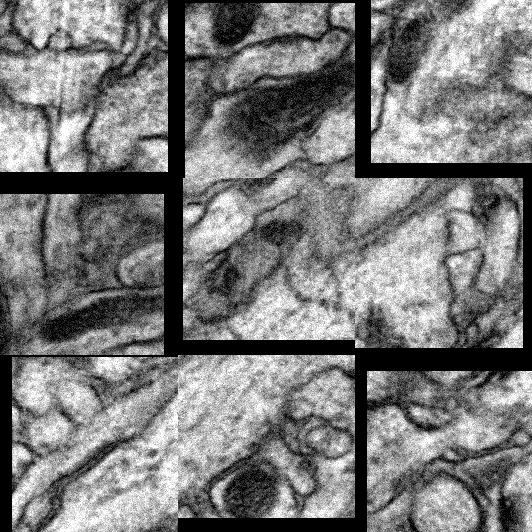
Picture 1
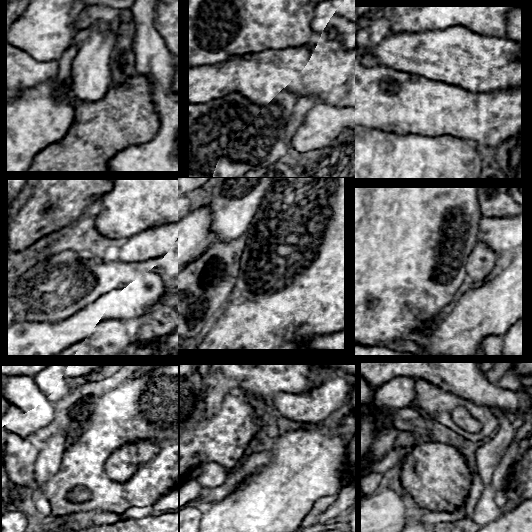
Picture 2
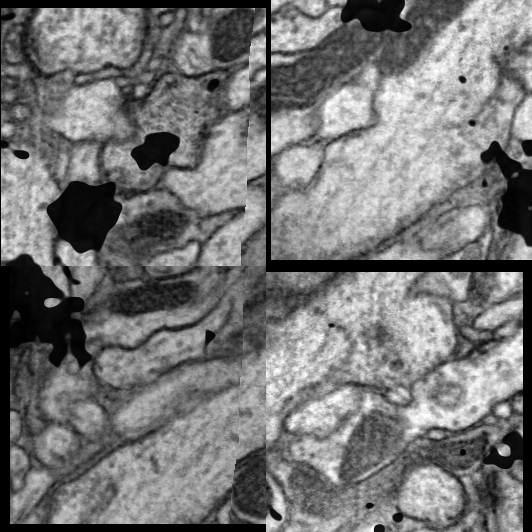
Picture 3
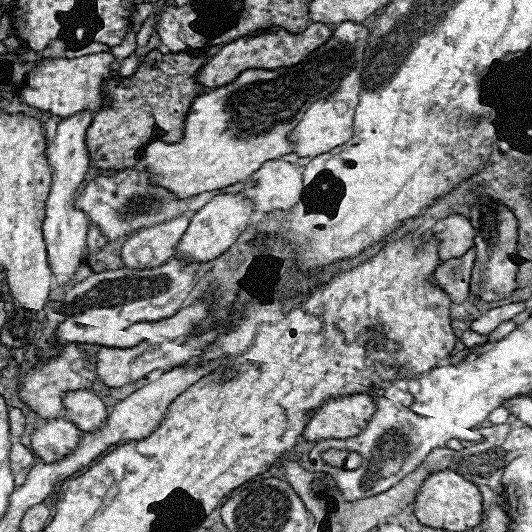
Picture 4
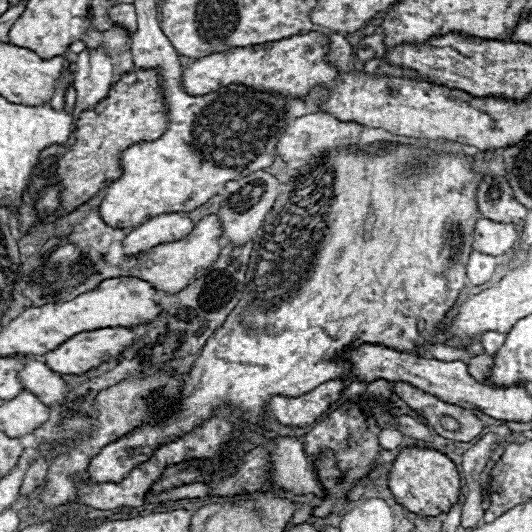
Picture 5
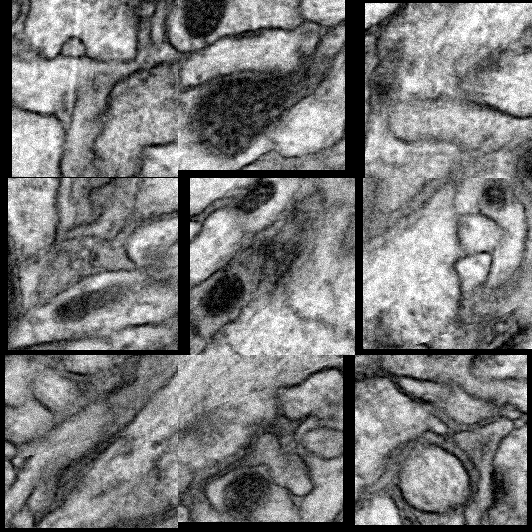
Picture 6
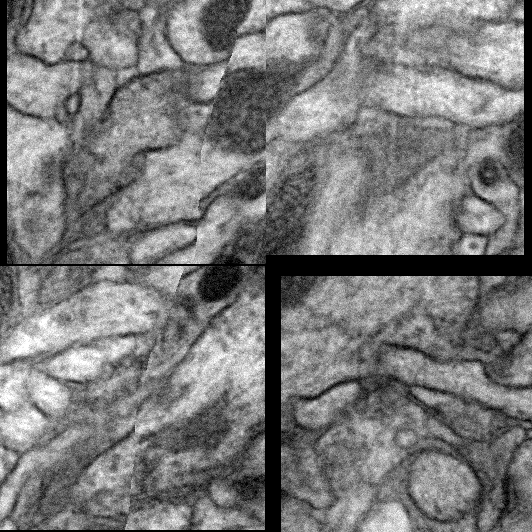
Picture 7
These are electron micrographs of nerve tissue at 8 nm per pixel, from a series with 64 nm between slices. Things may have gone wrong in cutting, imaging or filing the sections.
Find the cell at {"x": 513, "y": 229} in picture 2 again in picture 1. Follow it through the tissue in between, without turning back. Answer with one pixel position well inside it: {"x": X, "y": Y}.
{"x": 465, "y": 233}

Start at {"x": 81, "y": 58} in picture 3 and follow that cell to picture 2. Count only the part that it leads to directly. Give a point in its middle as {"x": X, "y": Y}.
{"x": 50, "y": 25}

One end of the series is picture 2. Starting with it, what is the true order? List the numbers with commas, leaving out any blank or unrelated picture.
2, 5, 7, 6, 1, 4, 3

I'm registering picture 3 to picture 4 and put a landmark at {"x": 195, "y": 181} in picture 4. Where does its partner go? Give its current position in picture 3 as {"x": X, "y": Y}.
{"x": 207, "y": 204}

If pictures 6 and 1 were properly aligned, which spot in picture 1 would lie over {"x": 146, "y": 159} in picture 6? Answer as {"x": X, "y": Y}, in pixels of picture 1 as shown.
{"x": 134, "y": 151}

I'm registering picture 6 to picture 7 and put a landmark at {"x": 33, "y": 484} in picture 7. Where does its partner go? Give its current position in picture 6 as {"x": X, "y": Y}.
{"x": 50, "y": 470}

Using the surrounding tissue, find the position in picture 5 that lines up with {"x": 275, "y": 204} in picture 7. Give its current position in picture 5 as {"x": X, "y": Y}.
{"x": 282, "y": 225}

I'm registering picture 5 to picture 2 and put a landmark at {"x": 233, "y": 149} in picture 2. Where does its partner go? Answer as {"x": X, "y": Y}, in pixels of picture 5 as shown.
{"x": 213, "y": 159}

